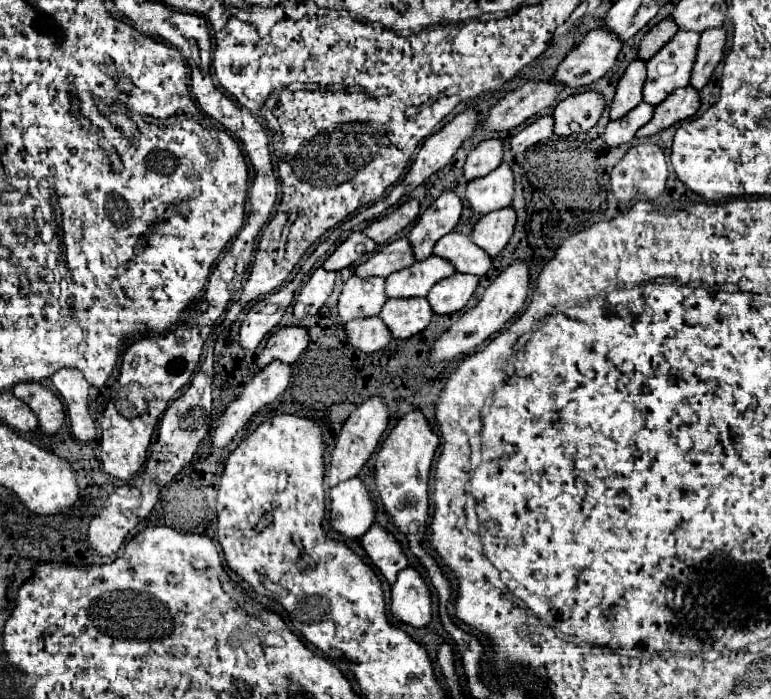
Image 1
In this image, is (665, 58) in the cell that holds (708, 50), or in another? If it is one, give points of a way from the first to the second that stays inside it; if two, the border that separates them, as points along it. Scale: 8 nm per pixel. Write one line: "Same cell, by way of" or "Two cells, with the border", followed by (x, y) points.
Two cells, with the border (689, 85), (692, 69), (695, 65), (696, 53), (697, 48), (699, 47), (701, 33)

